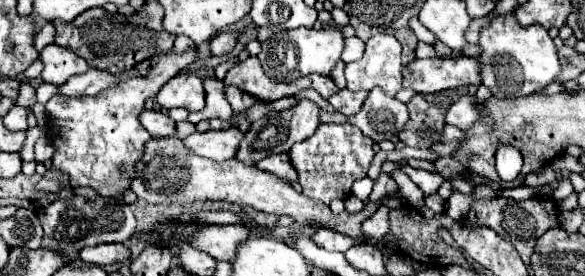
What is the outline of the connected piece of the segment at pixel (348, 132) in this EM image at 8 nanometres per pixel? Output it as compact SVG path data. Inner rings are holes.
M320 124L316 134L304 142L292 146L290 162L300 176L302 194L318 200L322 204L330 204L332 200L346 200L350 196L350 188L356 180L366 178L370 162L374 158L374 140L364 136L360 128L352 124Z

